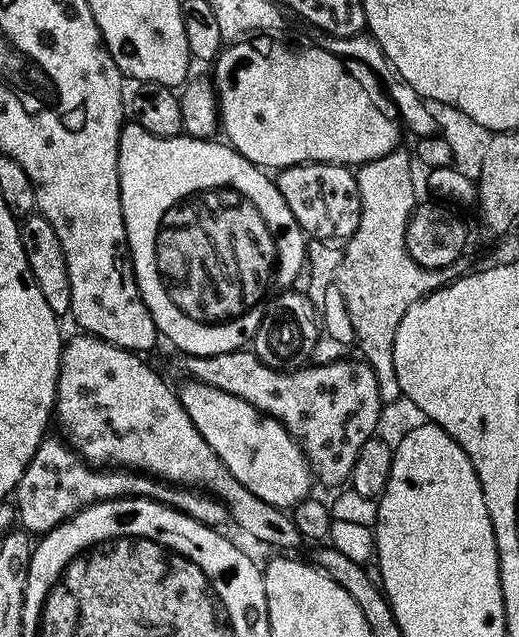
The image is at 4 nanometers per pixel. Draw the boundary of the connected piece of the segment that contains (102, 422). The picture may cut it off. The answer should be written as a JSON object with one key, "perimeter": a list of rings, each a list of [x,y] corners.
{"perimeter":[[[77,332],[73,339],[61,347],[61,363],[57,377],[56,421],[61,421],[65,429],[64,441],[68,442],[86,462],[98,468],[124,468],[152,476],[162,482],[181,486],[198,486],[209,494],[214,494],[225,505],[233,522],[245,534],[250,534],[257,542],[267,542],[277,552],[293,552],[303,542],[299,528],[295,528],[292,517],[278,506],[259,500],[215,456],[211,444],[199,436],[199,428],[191,424],[191,416],[183,412],[178,391],[173,390],[144,362],[140,353],[124,350],[115,344],[94,338],[92,334]]]}

